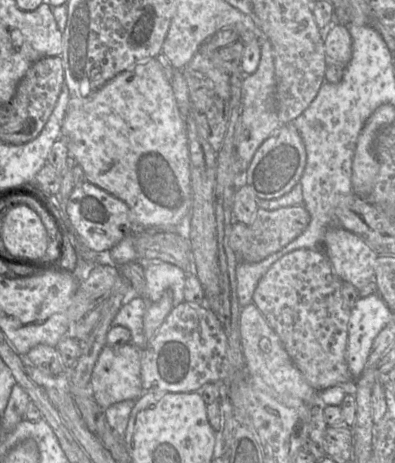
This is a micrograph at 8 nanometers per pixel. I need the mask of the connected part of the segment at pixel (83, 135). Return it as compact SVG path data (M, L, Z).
M156 58L146 59L118 74L88 98L70 98L62 126L61 137L65 139L69 155L83 168L87 181L124 201L129 207L130 216L134 225L138 225L144 229L174 229L185 216L191 213L192 187L186 123L177 106L171 85L166 79L163 69Z

